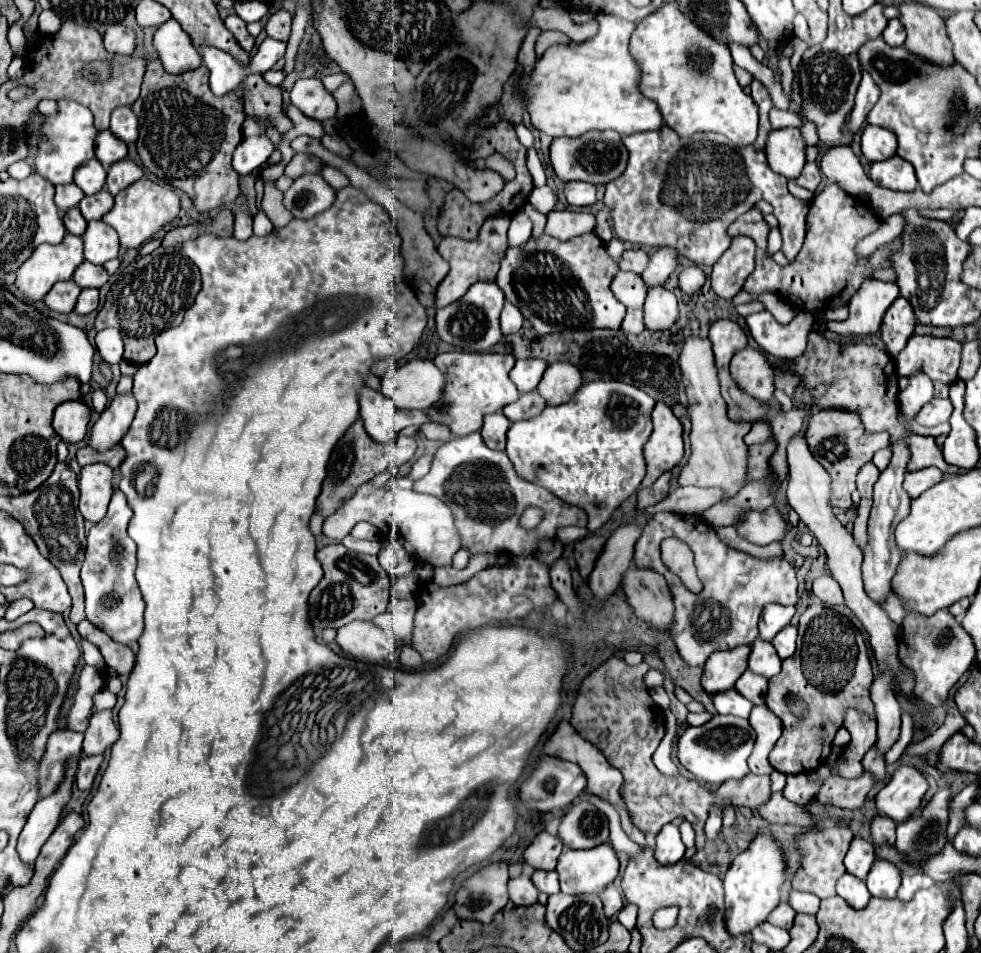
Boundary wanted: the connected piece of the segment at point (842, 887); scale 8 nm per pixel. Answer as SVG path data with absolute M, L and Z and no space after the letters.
M844 874L838 878L836 894L842 896L852 908L864 908L868 904L868 900L872 898L868 894L868 888L864 886L864 880L860 880L852 874Z

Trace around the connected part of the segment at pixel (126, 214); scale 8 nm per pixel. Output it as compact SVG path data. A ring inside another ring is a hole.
M142 178L140 182L134 182L124 192L116 194L114 208L102 218L106 224L110 224L118 236L122 248L140 248L144 242L152 240L154 234L158 234L166 224L174 222L180 212L180 198L164 186L154 184L148 178Z

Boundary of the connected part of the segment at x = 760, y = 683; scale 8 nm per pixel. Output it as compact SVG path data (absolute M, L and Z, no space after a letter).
M746 670L734 684L734 688L744 694L744 698L752 700L754 704L764 704L764 696L768 690L768 680L764 676L758 676L750 670Z

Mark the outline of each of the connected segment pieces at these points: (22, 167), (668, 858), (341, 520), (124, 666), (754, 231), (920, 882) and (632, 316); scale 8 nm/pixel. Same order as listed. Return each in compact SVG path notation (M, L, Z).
M20 160L20 162L12 164L12 166L8 166L8 174L10 174L10 178L16 178L16 180L24 180L24 178L28 178L28 176L32 174L32 166L30 166L28 162Z
M674 822L662 826L662 830L656 836L656 850L654 850L654 858L662 864L662 866L670 866L676 864L678 860L682 860L684 856L684 844L680 840L680 830Z
M362 484L336 514L324 520L324 536L332 540L342 540L360 520L374 524L378 532L384 532L386 540L400 542L404 550L408 550L408 554L418 562L428 562L432 566L448 566L452 556L460 550L460 534L454 526L454 516L450 508L430 494L418 494L414 490L398 488L384 490Z
M88 620L78 624L78 632L80 636L88 638L92 644L98 646L98 650L102 652L106 666L114 668L118 676L128 676L134 668L134 652L128 646L120 646L118 642L112 642L112 638L108 638L108 634L104 634L100 628L94 628L92 624L88 624Z
M828 184L812 200L804 246L788 266L778 266L766 254L766 238L768 238L770 226L766 224L762 212L756 206L752 210L748 210L748 214L742 214L728 228L728 236L730 238L750 236L758 246L756 268L744 284L746 292L754 292L754 294L772 292L772 294L786 298L788 302L792 302L794 306L798 306L806 312L822 312L828 308L848 304L852 294L864 282L864 278L872 276L874 268L890 268L888 256L890 256L890 250L894 252L900 246L898 240L878 248L878 252L870 260L858 260L854 254L854 246L858 244L858 240L872 234L878 228L878 224L880 224L880 218L874 214L874 210L870 206L866 206L858 198L846 194L844 190L840 190L840 186Z
M918 876L902 878L902 886L898 888L898 900L906 902L906 900L910 900L910 898L916 894L916 890L928 888L928 886L932 886L932 884L934 884L934 882L932 882L930 878L918 878Z
M628 308L624 320L622 320L622 330L626 334L640 334L644 330L644 320L642 320L642 310Z

